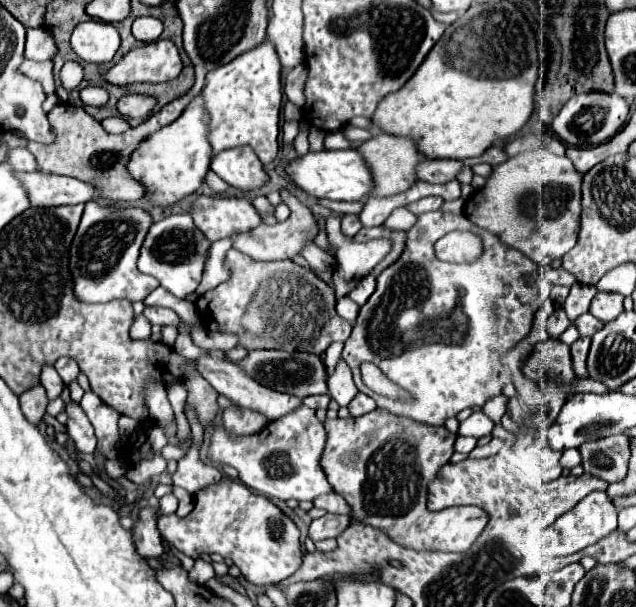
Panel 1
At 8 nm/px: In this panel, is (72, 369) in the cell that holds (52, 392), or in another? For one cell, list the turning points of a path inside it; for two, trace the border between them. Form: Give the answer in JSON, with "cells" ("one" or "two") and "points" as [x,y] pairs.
{"cells":"two","points":[[54,365],[57,374],[59,374],[64,384]]}

